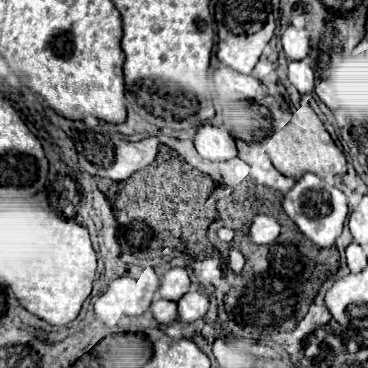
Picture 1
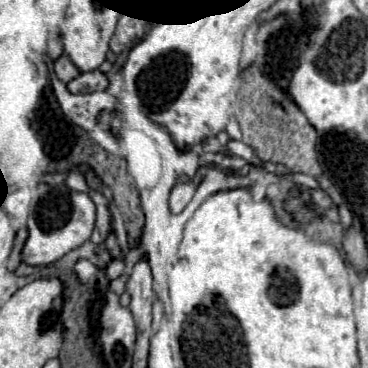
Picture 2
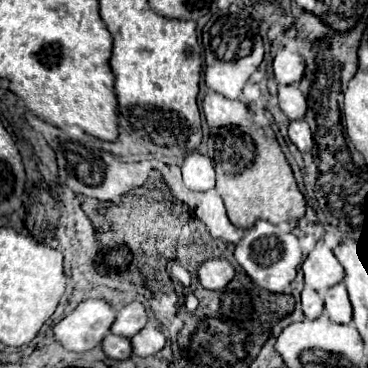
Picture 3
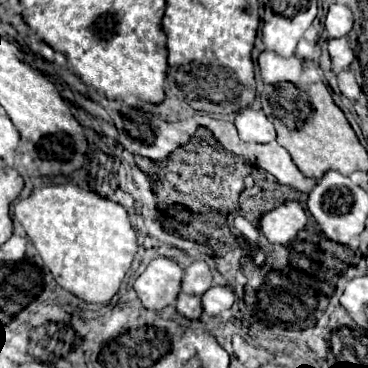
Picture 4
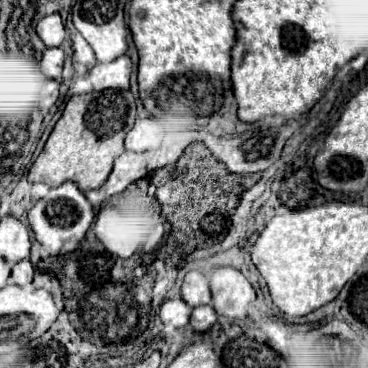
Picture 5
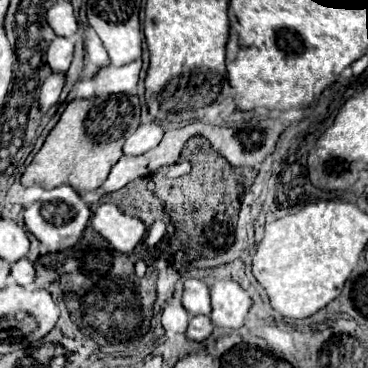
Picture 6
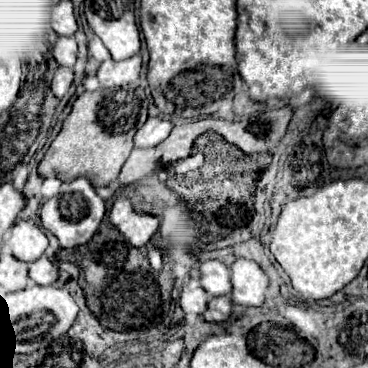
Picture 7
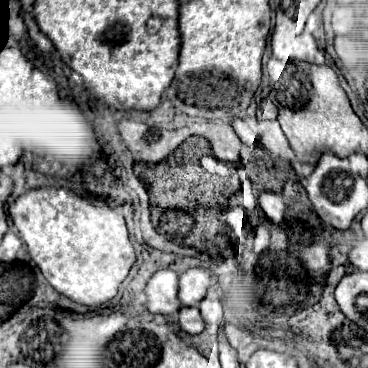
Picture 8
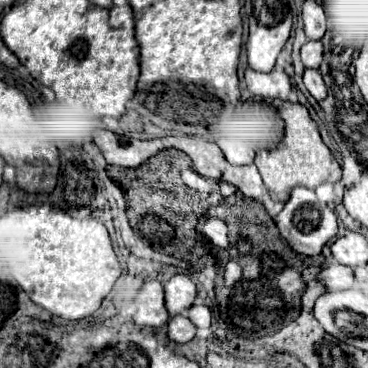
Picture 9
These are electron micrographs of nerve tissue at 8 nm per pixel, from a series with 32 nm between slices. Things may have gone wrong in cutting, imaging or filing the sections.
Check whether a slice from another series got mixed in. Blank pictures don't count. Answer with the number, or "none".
2

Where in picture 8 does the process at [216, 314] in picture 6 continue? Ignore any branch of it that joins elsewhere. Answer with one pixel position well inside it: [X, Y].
[162, 290]

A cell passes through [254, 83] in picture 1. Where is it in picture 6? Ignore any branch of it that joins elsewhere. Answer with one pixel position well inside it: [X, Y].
[117, 80]

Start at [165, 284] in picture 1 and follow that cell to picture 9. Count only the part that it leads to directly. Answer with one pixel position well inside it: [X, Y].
[181, 291]

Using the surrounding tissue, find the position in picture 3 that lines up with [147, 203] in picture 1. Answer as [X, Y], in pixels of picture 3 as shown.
[131, 225]

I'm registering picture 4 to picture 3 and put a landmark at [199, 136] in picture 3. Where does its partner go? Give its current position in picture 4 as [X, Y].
[250, 92]

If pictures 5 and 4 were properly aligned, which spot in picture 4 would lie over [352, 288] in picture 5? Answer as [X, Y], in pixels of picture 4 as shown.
[42, 273]

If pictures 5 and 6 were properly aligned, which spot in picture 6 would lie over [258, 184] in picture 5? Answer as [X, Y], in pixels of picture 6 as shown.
[257, 182]

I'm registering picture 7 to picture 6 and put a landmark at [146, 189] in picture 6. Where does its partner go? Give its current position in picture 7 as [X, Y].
[158, 183]

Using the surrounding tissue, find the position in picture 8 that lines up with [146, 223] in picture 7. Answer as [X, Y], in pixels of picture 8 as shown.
[267, 199]

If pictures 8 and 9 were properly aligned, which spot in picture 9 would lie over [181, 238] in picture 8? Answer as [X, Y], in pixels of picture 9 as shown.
[161, 246]

